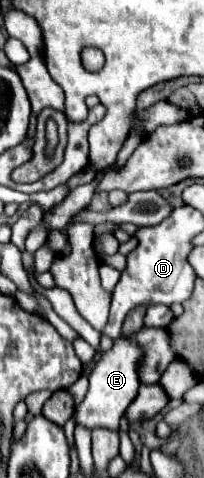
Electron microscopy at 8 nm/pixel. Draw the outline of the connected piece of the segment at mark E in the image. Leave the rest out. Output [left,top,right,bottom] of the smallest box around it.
[75,337,143,429]

